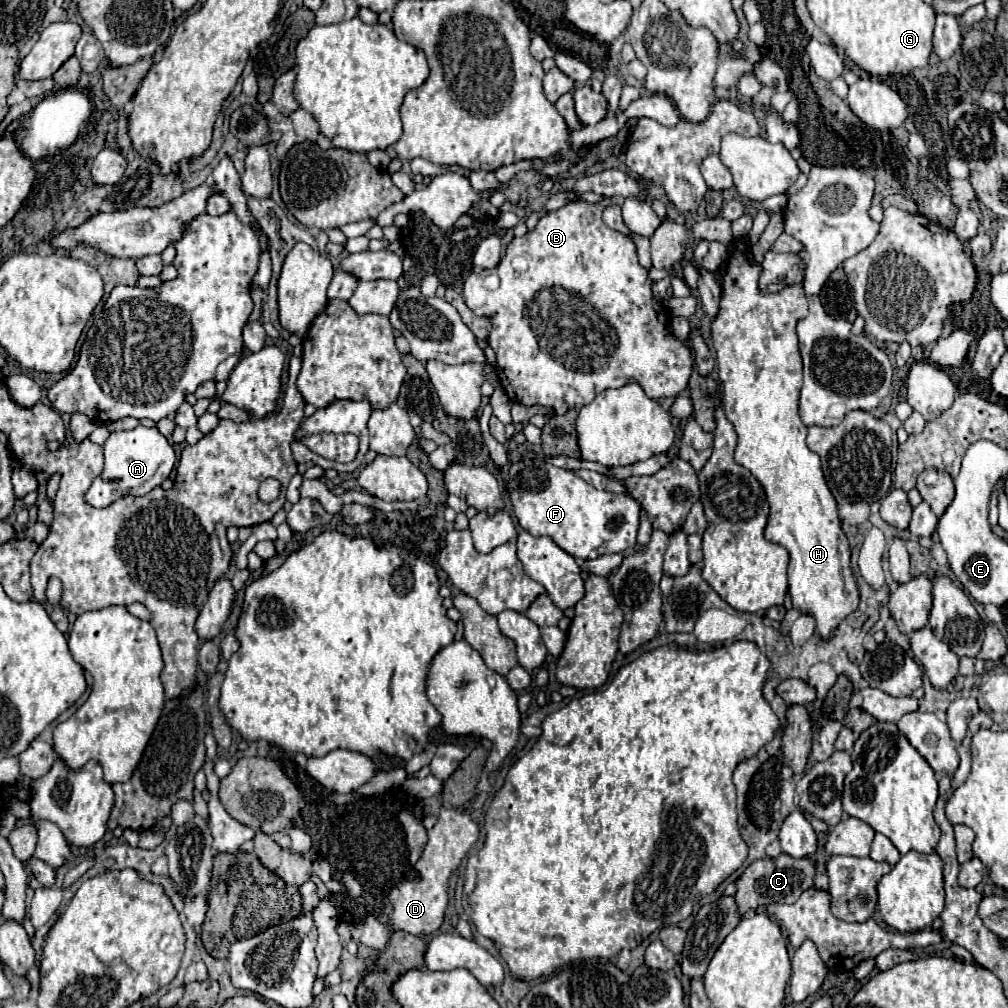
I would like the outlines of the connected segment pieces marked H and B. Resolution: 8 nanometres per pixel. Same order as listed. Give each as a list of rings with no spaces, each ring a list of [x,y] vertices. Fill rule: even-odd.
[[[734,239],[734,247],[722,265],[724,269],[720,269],[722,295],[718,313],[712,321],[712,343],[716,349],[718,375],[724,387],[722,407],[738,435],[734,461],[750,469],[768,495],[770,517],[764,535],[768,541],[786,547],[790,553],[788,591],[792,603],[798,611],[812,613],[816,617],[816,633],[828,637],[830,631],[858,607],[858,589],[850,569],[850,545],[838,519],[836,499],[824,481],[820,457],[806,445],[806,425],[798,415],[802,359],[798,351],[796,323],[808,315],[808,301],[800,283],[782,287],[778,293],[762,293],[758,283],[762,265],[752,259],[748,247],[746,241]]]
[[[604,199],[602,203],[584,203],[584,201],[576,201],[576,203],[568,203],[552,213],[548,213],[546,217],[540,219],[540,223],[536,223],[536,229],[526,233],[524,237],[514,237],[508,247],[506,253],[502,257],[502,261],[498,263],[498,267],[494,269],[484,269],[480,273],[472,273],[466,281],[464,281],[464,301],[466,305],[476,313],[476,315],[492,315],[492,333],[490,333],[490,345],[496,351],[496,371],[500,377],[500,383],[506,391],[506,395],[510,397],[510,401],[514,403],[522,403],[522,405],[538,405],[538,407],[548,407],[554,411],[554,415],[564,415],[568,409],[580,409],[584,405],[588,405],[598,393],[602,393],[608,387],[622,387],[626,383],[640,383],[644,393],[650,399],[662,399],[662,397],[676,397],[680,395],[686,387],[688,387],[688,379],[692,373],[692,357],[690,357],[690,349],[678,341],[672,333],[670,333],[670,313],[668,309],[654,299],[652,295],[652,281],[648,279],[648,271],[638,263],[638,255],[636,255],[636,247],[634,243],[620,231],[610,229],[604,221],[602,221],[602,209],[610,205],[608,199]]]

